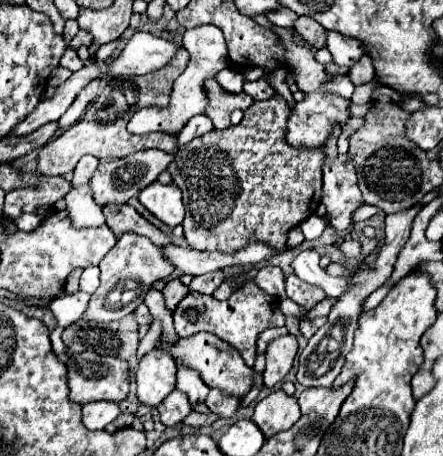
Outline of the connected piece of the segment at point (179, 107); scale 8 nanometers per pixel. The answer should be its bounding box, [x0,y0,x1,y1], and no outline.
[128,25,228,133]

